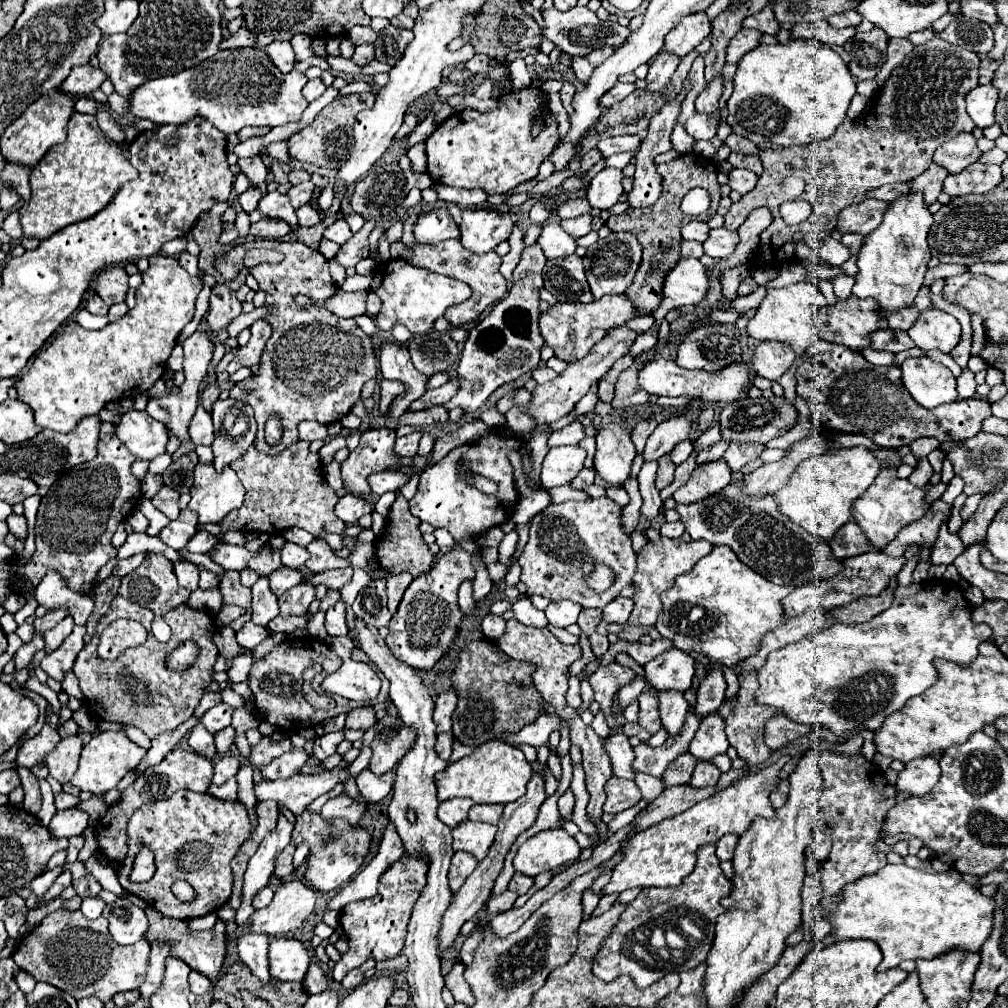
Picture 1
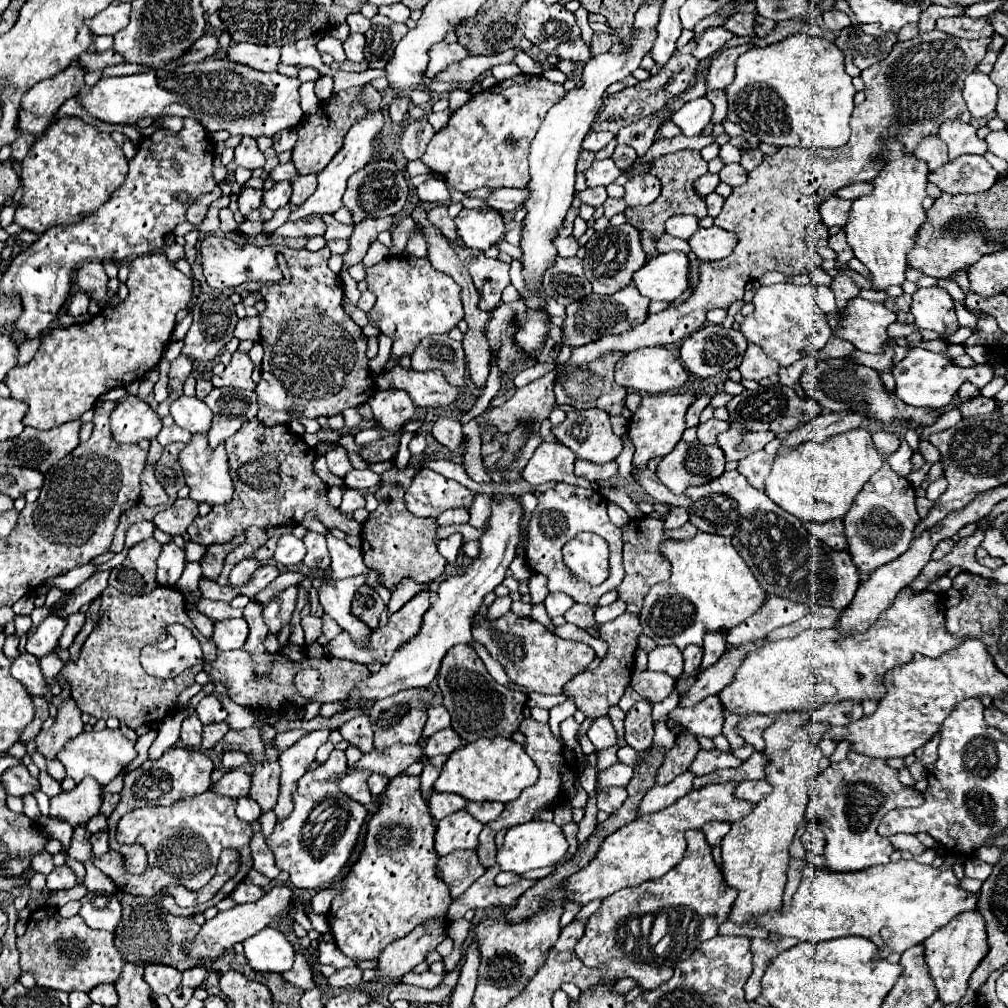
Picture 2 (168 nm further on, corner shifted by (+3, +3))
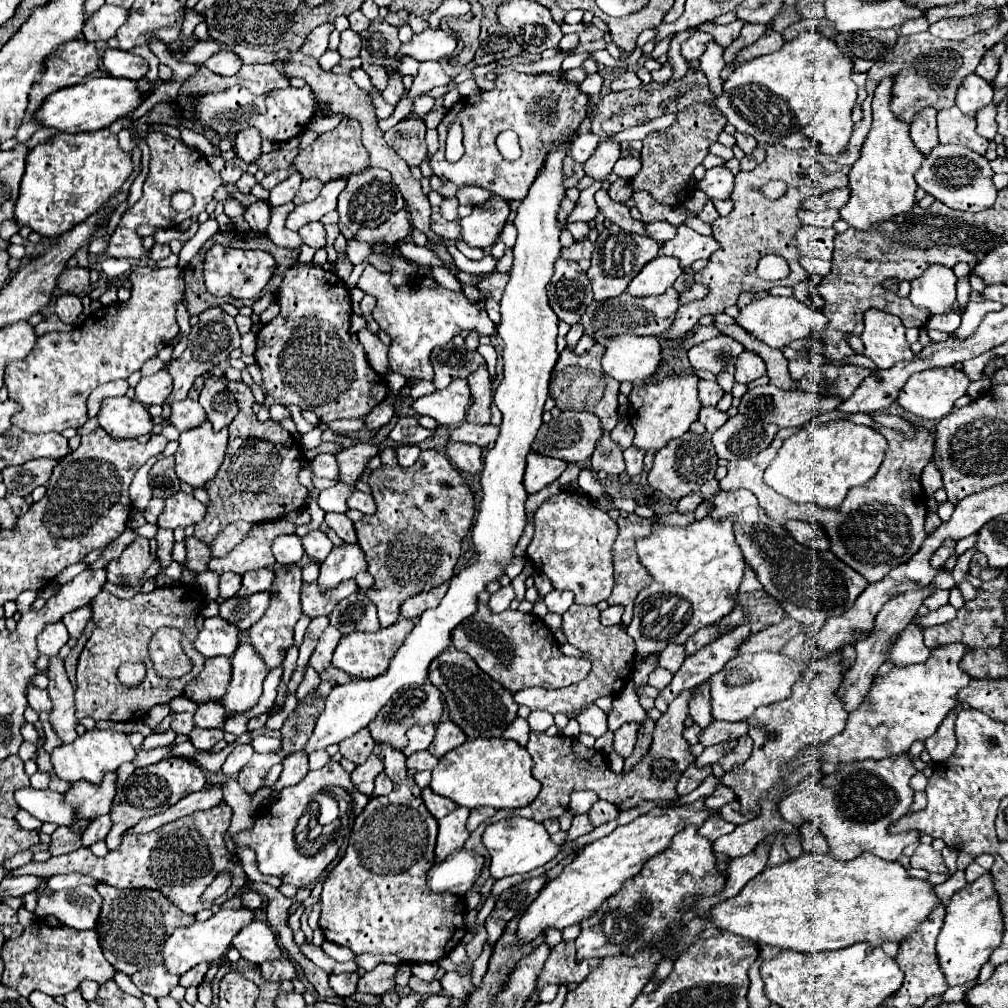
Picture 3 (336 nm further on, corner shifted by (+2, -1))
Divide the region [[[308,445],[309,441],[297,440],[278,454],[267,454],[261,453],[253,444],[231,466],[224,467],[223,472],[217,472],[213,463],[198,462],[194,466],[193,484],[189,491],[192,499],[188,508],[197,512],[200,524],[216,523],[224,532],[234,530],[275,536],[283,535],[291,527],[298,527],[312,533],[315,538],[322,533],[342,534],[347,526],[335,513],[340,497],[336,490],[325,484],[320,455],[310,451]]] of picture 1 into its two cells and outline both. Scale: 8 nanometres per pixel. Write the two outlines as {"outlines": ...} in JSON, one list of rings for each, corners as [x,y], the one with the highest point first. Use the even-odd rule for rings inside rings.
{"outlines":[[[[297,440],[291,443],[287,449],[278,454],[261,453],[256,445],[248,447],[239,459],[232,462],[231,468],[234,470],[245,490],[243,504],[240,509],[232,510],[225,519],[217,524],[222,531],[242,531],[255,532],[255,534],[265,533],[266,535],[283,535],[286,529],[298,527],[312,533],[315,538],[322,533],[342,534],[347,528],[346,523],[336,516],[335,506],[340,501],[336,490],[325,484],[323,476],[323,464],[319,453],[314,453],[308,448],[309,441]]],[[[200,463],[194,466],[193,484],[190,488],[190,502],[188,508],[197,512],[200,524],[218,523],[225,519],[232,510],[240,509],[243,504],[245,490],[238,475],[231,466],[224,467],[223,472],[217,472],[213,463]]]]}

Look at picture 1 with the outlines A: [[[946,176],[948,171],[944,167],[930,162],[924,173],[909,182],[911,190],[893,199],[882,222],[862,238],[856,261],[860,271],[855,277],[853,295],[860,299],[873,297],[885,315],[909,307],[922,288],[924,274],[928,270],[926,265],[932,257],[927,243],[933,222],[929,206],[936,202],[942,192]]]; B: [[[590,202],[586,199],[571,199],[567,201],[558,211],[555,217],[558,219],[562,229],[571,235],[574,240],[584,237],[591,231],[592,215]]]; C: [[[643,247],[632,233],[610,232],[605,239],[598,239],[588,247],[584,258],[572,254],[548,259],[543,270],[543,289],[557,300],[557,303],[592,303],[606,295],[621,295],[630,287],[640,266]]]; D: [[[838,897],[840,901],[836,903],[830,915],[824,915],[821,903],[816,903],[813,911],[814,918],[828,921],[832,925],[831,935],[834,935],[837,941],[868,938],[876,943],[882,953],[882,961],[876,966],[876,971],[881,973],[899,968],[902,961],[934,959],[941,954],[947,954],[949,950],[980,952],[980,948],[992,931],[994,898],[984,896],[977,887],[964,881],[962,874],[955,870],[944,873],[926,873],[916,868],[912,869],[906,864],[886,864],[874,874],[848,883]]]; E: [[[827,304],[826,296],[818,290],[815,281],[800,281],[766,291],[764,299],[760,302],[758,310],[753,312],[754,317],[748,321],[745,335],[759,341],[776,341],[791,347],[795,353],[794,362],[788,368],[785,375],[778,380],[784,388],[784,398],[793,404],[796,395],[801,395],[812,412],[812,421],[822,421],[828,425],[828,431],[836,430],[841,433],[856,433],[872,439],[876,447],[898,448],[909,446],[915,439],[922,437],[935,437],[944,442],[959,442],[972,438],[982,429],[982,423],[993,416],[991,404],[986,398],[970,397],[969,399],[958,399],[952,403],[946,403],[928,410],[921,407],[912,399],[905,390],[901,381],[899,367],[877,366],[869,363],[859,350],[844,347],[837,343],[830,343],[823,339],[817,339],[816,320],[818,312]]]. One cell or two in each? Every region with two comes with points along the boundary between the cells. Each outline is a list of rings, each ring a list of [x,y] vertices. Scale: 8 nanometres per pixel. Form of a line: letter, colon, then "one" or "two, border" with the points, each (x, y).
A: two, border (910, 190), (918, 191), (928, 206)
B: two, border (588, 214), (573, 218), (558, 220)
C: two, border (583, 258), (582, 265), (585, 278), (595, 299)
D: one
E: two, border (817, 340), (807, 349), (808, 357), (795, 371), (795, 392), (797, 394)

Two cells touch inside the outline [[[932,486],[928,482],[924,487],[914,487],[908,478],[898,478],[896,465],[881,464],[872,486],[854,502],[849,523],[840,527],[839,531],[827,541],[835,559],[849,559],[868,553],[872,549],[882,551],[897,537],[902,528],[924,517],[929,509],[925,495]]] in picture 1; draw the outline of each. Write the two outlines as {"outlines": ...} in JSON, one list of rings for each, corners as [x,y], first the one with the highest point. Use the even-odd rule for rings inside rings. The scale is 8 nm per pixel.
{"outlines":[[[[881,464],[879,474],[872,486],[868,487],[868,490],[854,502],[851,520],[854,520],[862,529],[871,548],[882,551],[897,537],[902,528],[924,517],[929,509],[925,495],[932,486],[928,482],[924,487],[914,487],[908,478],[898,478],[896,465]]],[[[849,520],[849,523],[840,527],[827,542],[835,559],[838,560],[863,555],[872,550],[868,538],[854,520]]]]}

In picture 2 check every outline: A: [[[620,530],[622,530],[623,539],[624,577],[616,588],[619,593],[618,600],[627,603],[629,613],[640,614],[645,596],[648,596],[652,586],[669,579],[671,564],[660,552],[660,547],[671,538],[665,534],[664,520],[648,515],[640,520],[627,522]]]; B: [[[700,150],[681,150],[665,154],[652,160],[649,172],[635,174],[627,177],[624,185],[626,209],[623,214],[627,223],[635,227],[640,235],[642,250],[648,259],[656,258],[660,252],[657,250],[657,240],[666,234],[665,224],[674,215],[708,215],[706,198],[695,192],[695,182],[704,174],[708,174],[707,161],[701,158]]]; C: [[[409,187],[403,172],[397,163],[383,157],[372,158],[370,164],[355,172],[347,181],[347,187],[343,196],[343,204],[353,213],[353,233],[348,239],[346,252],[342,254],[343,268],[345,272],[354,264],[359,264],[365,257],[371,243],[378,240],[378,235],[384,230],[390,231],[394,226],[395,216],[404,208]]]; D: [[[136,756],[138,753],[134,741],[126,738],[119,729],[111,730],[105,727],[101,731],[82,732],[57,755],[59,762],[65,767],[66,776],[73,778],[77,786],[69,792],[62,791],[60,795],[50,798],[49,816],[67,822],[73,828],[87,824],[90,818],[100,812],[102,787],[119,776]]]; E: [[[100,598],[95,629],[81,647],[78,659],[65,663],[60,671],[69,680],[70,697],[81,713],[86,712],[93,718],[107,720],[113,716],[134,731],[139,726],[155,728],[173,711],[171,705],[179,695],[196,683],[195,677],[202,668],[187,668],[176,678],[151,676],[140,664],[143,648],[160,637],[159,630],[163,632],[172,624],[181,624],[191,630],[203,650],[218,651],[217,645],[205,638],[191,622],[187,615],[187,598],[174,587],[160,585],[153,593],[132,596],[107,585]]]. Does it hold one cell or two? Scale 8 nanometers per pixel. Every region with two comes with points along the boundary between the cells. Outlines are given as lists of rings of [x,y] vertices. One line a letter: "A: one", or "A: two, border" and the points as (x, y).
A: one
B: two, border (649, 172), (661, 182), (659, 195), (647, 205), (626, 207)
C: two, border (393, 217), (389, 215), (384, 217), (366, 217), (356, 223)
D: two, border (76, 784), (86, 776), (89, 776), (101, 787)
E: one

